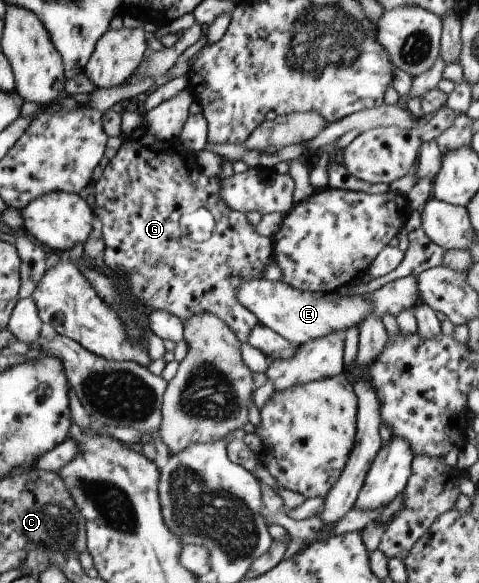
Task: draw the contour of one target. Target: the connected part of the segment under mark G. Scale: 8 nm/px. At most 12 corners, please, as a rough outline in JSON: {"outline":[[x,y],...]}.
{"outline":[[148,132],[95,182],[109,269],[148,313],[237,301],[272,238]]}

